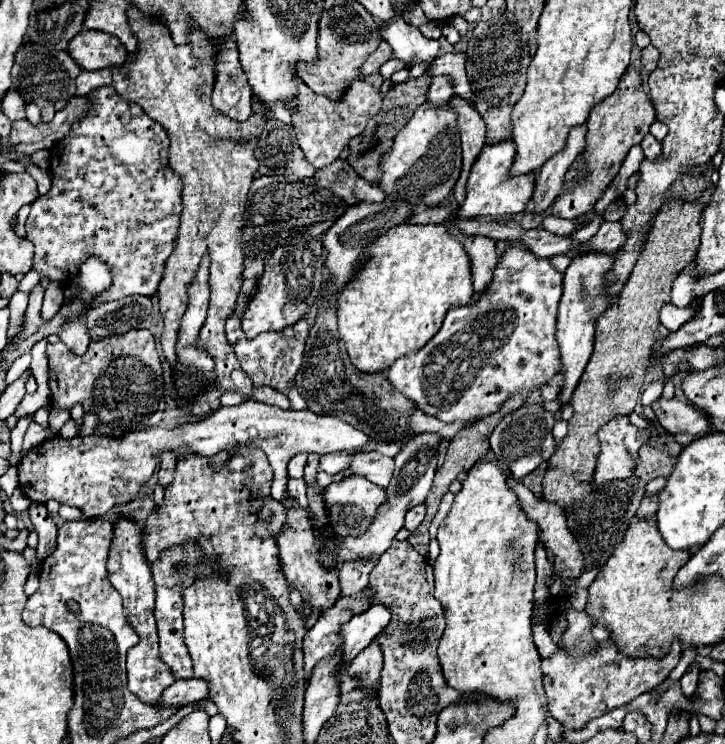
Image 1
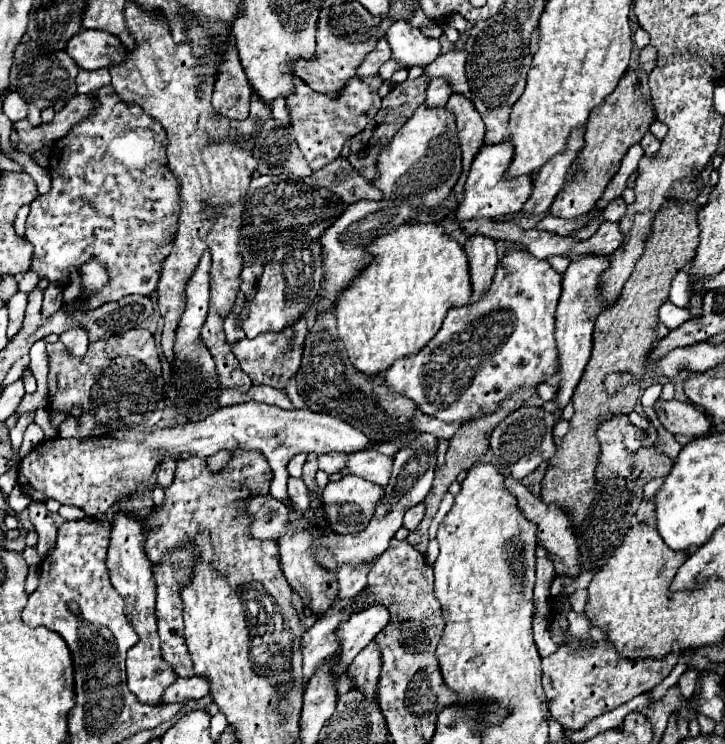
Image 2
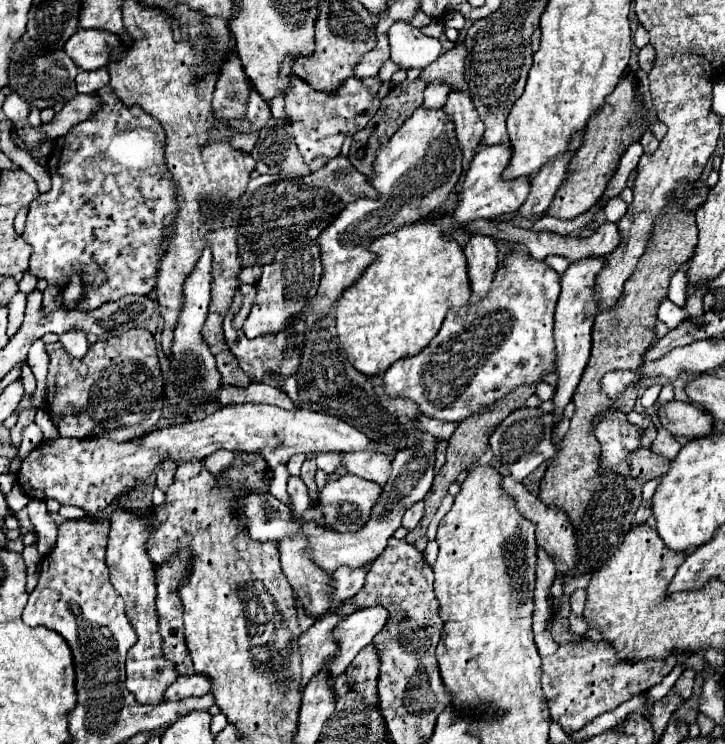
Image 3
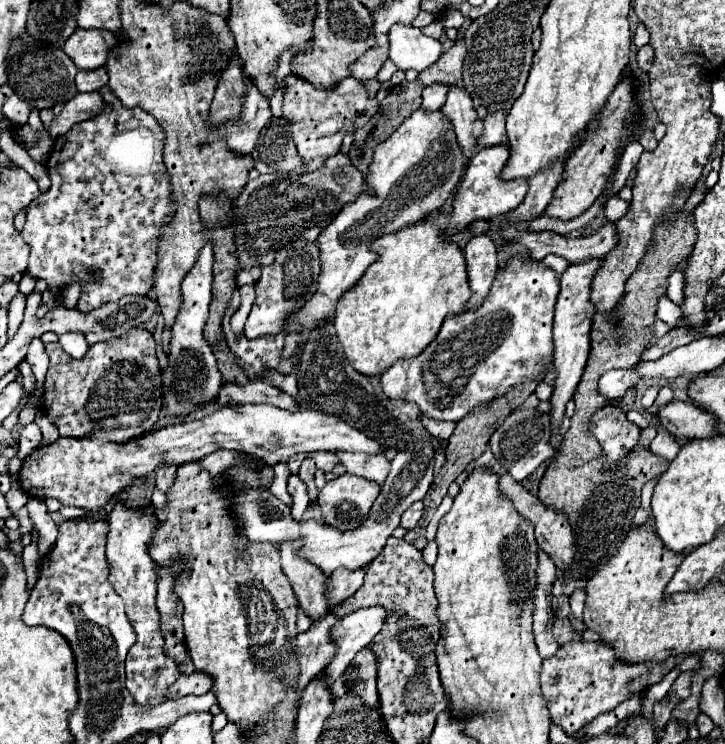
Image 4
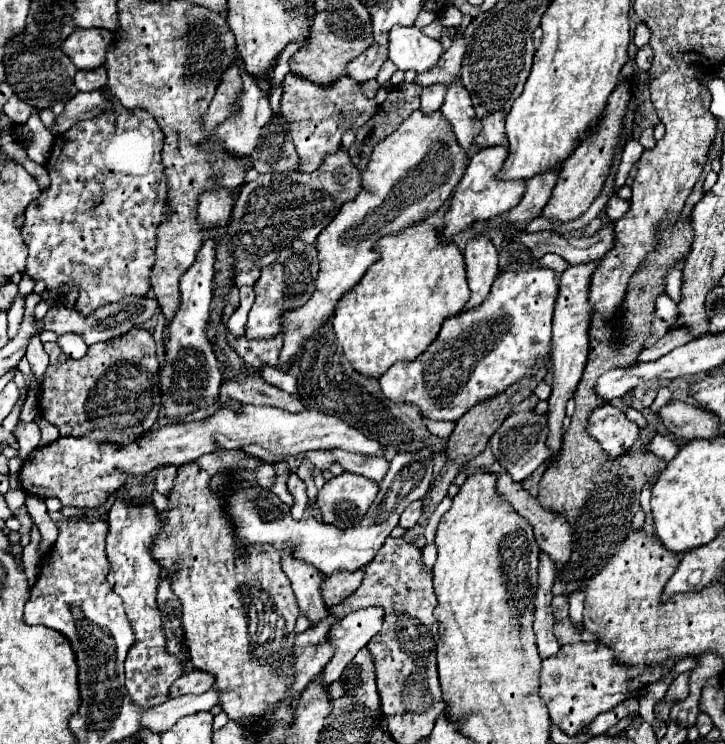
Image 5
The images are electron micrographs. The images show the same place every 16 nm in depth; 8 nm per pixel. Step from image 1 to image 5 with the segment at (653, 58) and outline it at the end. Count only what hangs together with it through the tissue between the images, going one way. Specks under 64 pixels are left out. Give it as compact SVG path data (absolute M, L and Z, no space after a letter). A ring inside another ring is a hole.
M642 46L642 48L636 52L636 64L638 64L638 68L644 70L644 72L648 72L648 70L650 70L650 64L652 64L652 56L654 56L652 48L650 48L650 46Z

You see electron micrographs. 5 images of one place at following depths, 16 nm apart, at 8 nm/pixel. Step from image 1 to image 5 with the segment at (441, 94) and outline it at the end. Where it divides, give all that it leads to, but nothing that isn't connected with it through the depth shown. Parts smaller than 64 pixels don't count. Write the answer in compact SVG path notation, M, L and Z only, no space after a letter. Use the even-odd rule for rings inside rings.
M432 84L432 86L426 86L420 94L422 98L422 104L420 104L420 110L422 112L434 112L434 110L440 110L442 102L444 102L444 96L446 96L446 86L444 84Z

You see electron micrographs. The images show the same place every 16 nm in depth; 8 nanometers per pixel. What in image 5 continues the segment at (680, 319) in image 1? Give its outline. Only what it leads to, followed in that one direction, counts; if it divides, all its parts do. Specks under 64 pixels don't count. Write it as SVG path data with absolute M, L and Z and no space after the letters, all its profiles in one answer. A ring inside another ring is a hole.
M666 294L658 296L658 300L656 300L656 316L662 318L668 326L672 326L674 322L678 322L678 318L680 318L676 304Z

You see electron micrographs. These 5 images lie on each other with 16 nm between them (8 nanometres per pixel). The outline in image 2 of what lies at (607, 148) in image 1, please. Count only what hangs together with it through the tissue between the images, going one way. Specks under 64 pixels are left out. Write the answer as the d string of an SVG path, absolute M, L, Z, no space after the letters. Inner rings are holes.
M630 68L622 76L618 88L608 96L608 100L604 100L604 104L600 104L600 108L592 112L592 120L588 120L586 124L586 146L580 150L576 158L576 174L552 202L550 214L558 218L576 218L588 214L604 194L608 182L616 176L628 148L632 144L640 144L642 136L648 132L652 122L654 110L640 88L638 72Z

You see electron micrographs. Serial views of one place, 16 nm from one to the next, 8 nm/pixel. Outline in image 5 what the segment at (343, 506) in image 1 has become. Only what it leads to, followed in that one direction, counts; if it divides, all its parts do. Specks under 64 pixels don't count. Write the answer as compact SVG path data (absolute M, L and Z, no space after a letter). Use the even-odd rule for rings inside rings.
M340 474L332 480L328 480L324 484L324 488L318 492L318 498L316 498L316 506L320 508L320 514L322 514L322 520L326 524L332 524L336 528L354 528L368 512L368 508L372 506L372 502L376 500L376 494L378 494L378 484L372 482L372 480L364 480L362 476L356 476L356 474Z

